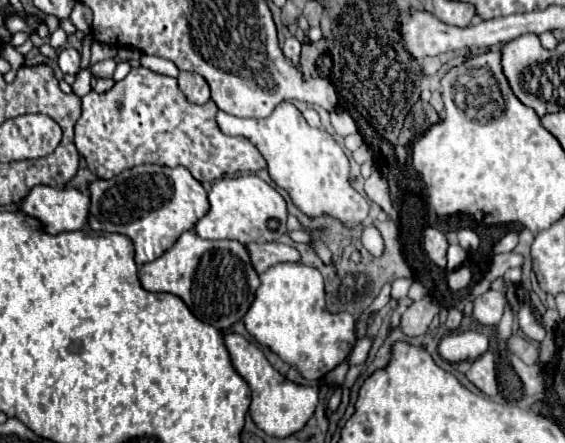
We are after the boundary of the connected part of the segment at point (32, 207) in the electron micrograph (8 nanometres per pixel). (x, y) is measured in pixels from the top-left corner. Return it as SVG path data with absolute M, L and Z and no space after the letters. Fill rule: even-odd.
M36 185L18 205L22 213L42 223L44 231L58 235L62 231L78 231L86 225L90 197L78 189L54 189Z

